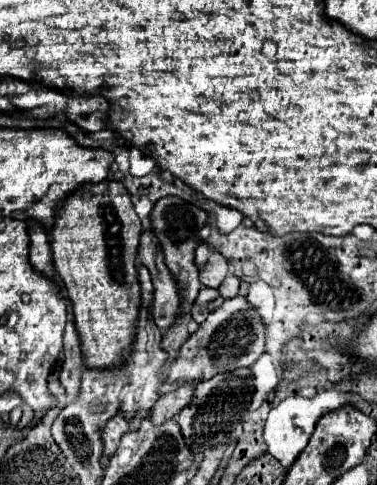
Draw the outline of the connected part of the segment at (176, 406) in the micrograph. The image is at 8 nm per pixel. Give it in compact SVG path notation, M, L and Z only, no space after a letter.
M180 385L180 387L176 387L174 391L162 395L162 397L154 403L154 407L152 407L152 411L150 411L150 421L152 421L154 425L162 425L164 421L168 421L168 419L172 419L174 415L178 415L178 413L190 403L192 391L194 391L194 385Z

